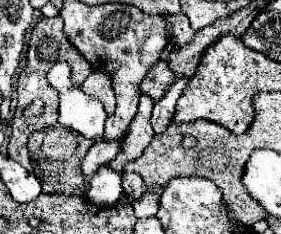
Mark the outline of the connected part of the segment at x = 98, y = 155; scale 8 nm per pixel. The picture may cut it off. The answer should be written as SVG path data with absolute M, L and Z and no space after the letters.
M96 141L94 143L94 147L88 151L88 155L80 163L86 185L88 185L88 179L92 179L92 171L96 171L96 167L110 163L120 153L120 147L122 147L122 141L112 141L112 143Z

